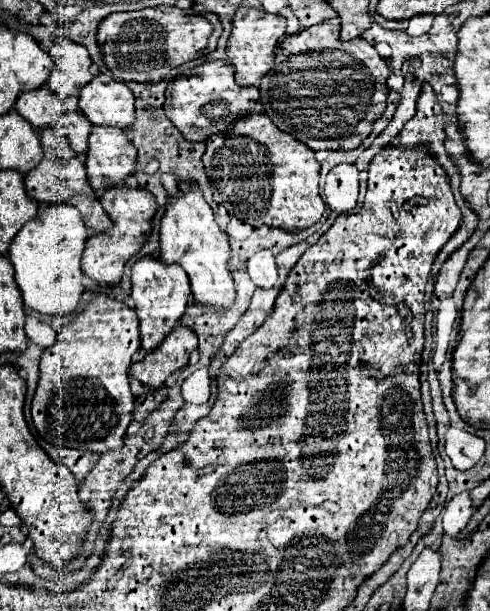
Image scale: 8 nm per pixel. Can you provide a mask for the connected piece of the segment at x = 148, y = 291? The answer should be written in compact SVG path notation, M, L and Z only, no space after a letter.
M142 256L132 264L132 288L130 298L134 300L136 314L140 318L140 338L144 350L154 350L166 334L178 324L188 302L190 302L190 280L180 264L166 264L156 256Z

